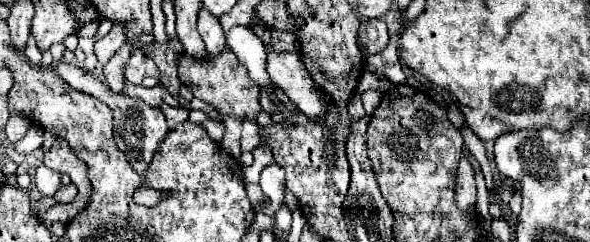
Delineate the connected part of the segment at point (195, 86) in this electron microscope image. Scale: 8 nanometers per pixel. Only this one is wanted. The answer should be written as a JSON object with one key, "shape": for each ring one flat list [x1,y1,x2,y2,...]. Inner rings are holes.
{"shape":[[225,49,221,55,211,57,209,61,197,61,189,55,181,55,179,79,191,87,191,91,197,99,213,105,221,117,233,115,237,119,255,121,261,111,261,105,259,105,261,89,249,79,247,69,239,63,239,59,235,57,235,53,231,49]]}

